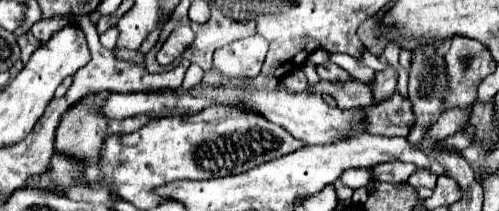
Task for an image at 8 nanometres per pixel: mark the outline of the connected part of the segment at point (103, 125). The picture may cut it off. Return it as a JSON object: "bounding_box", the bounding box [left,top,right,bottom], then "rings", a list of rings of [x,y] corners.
{"bounding_box":[56,92,152,182],"rings":[[[102,92],[102,94],[94,94],[90,98],[84,98],[78,106],[72,106],[64,116],[62,122],[56,130],[56,150],[62,150],[74,158],[78,158],[84,166],[86,166],[86,178],[90,182],[98,182],[98,150],[102,146],[102,138],[106,134],[114,134],[114,132],[134,132],[140,126],[144,126],[146,122],[150,122],[152,118],[130,118],[126,122],[106,122],[106,118],[102,118],[102,114],[86,114],[86,110],[82,110],[82,106],[88,106],[92,100],[98,102],[98,98],[106,98],[106,94],[110,92]]]}

